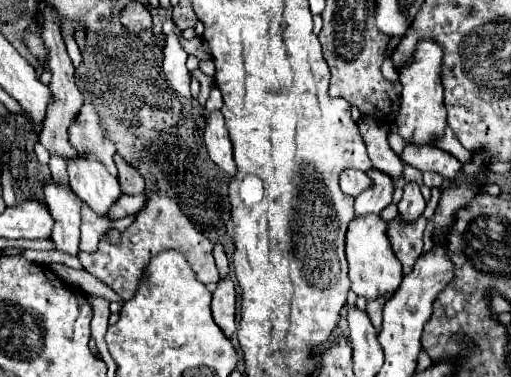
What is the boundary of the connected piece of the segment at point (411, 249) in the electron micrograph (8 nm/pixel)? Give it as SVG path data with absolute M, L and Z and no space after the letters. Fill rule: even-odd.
M399 218L389 222L389 240L391 240L395 256L403 264L405 276L413 270L415 260L421 256L425 222L427 222L425 218L419 218L415 224L411 224L411 228L403 228L403 224L399 224Z

